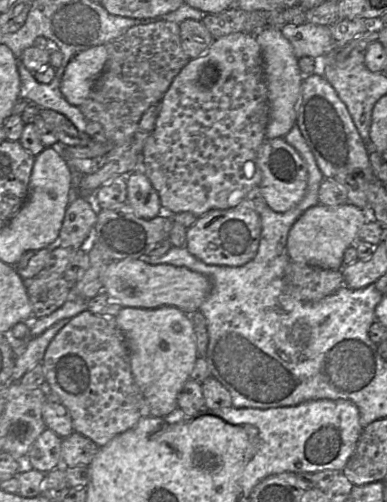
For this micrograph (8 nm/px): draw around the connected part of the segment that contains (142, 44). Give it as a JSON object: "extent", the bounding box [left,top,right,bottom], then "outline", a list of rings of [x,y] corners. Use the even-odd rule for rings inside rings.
{"extent":[78,20,189,144],"outline":[[[168,20],[132,26],[107,44],[108,59],[87,99],[78,108],[89,121],[100,123],[111,144],[131,139],[145,111],[159,103],[173,79],[189,62],[182,48],[180,27]]]}

